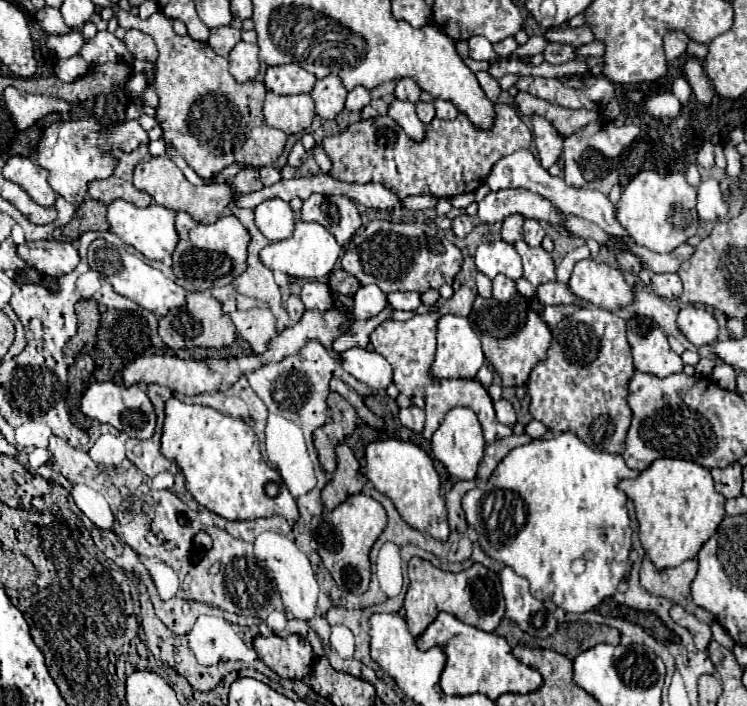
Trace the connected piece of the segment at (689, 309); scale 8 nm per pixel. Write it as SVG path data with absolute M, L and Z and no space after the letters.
M686 306L680 310L678 328L694 346L712 344L718 334L718 322L714 320L714 316L708 310L700 310L694 306Z

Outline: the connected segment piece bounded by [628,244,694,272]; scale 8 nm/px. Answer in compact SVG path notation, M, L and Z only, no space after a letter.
M632 244L628 250L640 260L640 264L644 268L648 268L652 272L678 272L680 264L692 256L694 246L680 244L676 250L672 250L668 254L658 254L658 252L648 250L646 246L638 246L638 244Z

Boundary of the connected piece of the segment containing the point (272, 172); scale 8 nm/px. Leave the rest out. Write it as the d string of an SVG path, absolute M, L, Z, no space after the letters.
M262 167L259 173L264 186L271 186L281 180L280 172L274 167Z

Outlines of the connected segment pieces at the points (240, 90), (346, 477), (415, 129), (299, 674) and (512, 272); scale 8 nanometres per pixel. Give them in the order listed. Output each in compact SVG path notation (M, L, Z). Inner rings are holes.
M112 4L112 10L116 12L118 26L138 28L154 38L158 48L154 88L160 98L156 120L164 130L164 140L174 144L200 178L210 178L234 162L252 166L272 166L276 162L288 136L264 122L262 102L266 86L262 82L238 84L228 72L226 58L218 56L206 42L174 34L172 20L160 14L160 10L148 20L132 16L118 4Z
M338 444L336 454L338 468L334 472L334 478L322 490L322 500L328 510L334 510L348 496L360 494L366 484L366 476L360 472L360 462L356 460L354 452L346 444Z
M394 100L394 102L388 106L388 116L390 116L394 122L398 122L412 140L422 140L422 138L424 138L424 124L418 120L412 102Z
M296 634L286 638L258 636L254 638L254 650L270 670L288 680L306 680L316 660L310 642Z
M504 240L484 242L476 250L476 270L494 280L498 274L506 274L510 278L522 278L522 260L514 246L508 246Z

